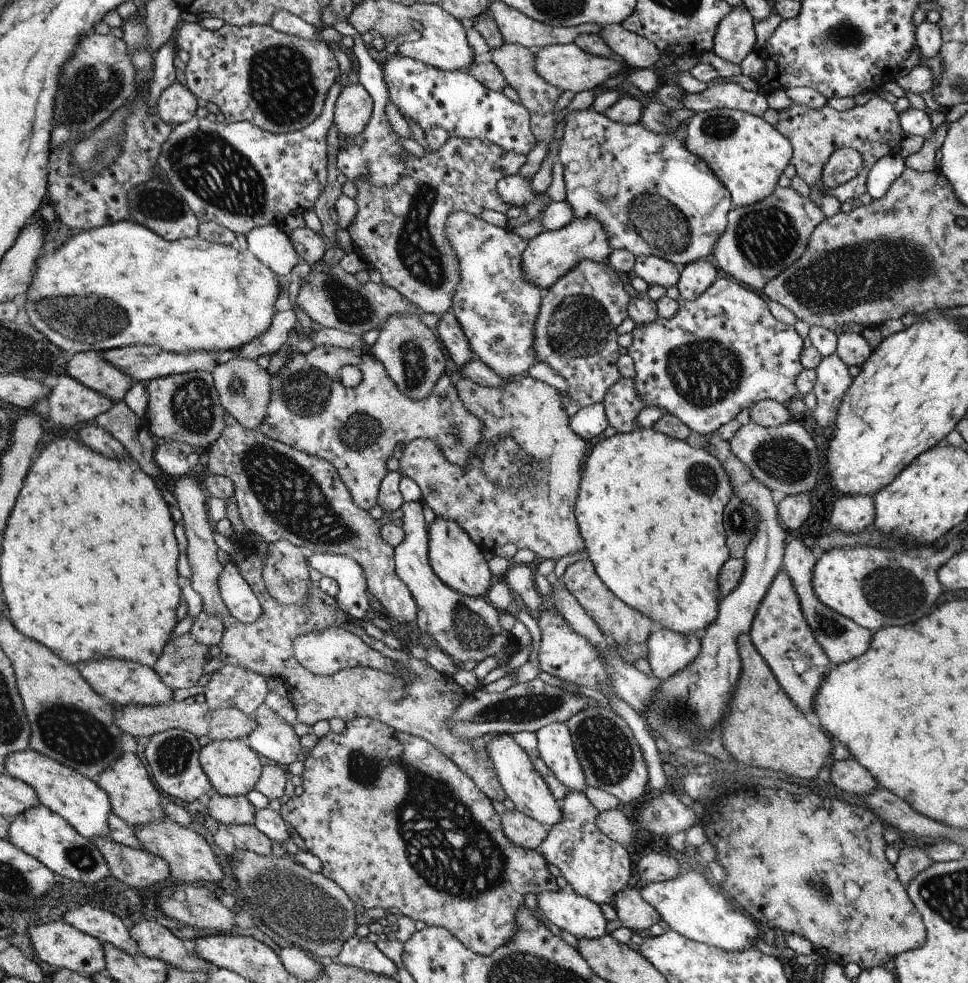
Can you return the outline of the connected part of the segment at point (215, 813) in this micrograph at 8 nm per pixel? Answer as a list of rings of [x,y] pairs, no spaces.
[[[218,793],[210,798],[209,814],[218,823],[226,826],[255,825],[256,810],[247,796],[222,796]]]

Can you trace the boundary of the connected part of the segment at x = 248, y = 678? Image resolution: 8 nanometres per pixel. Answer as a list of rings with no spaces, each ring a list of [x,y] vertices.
[[[222,666],[204,687],[205,704],[210,710],[236,708],[254,715],[267,697],[267,678],[242,666]]]

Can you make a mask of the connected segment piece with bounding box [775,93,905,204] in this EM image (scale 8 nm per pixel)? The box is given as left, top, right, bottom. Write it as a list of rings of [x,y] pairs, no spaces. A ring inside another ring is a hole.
[[[879,94],[868,100],[862,106],[855,106],[846,112],[837,112],[825,105],[821,109],[813,109],[805,104],[796,104],[787,100],[778,108],[780,118],[775,126],[776,130],[786,136],[792,144],[793,156],[790,165],[796,168],[797,175],[811,186],[818,186],[819,191],[824,192],[839,200],[841,204],[847,201],[857,202],[859,197],[867,193],[867,179],[874,164],[892,152],[894,146],[900,144],[904,138],[904,133],[898,121],[899,114],[894,110],[894,106]],[[840,148],[852,148],[862,156],[864,166],[858,175],[847,184],[841,185],[832,190],[826,190],[822,186],[822,174],[824,166],[836,150]]]

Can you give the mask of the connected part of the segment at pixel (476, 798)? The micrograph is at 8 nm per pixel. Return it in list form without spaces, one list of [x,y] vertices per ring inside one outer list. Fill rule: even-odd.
[[[370,718],[354,719],[346,723],[346,728],[340,734],[329,731],[319,738],[318,744],[310,750],[304,763],[302,796],[293,796],[281,807],[281,817],[286,824],[293,827],[302,837],[305,850],[316,856],[322,862],[321,874],[335,881],[347,893],[355,905],[366,908],[398,908],[403,916],[414,921],[422,921],[429,926],[446,928],[454,938],[458,938],[465,948],[480,956],[488,956],[496,948],[516,936],[520,930],[518,912],[525,904],[526,894],[542,894],[542,892],[558,892],[560,888],[557,879],[549,872],[547,861],[541,854],[532,849],[524,849],[514,845],[504,834],[500,816],[494,810],[490,801],[478,786],[456,764],[452,763],[442,752],[422,738],[404,734],[392,729],[389,725]]]

